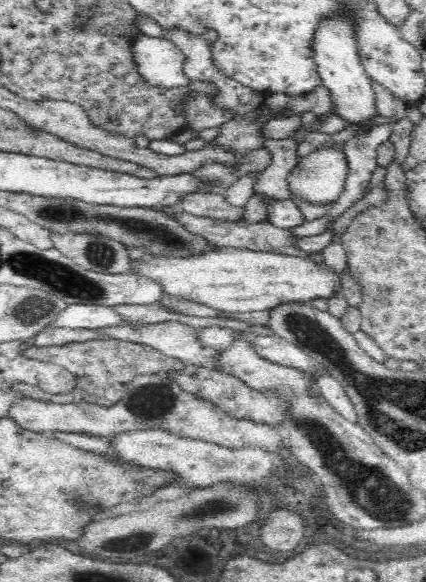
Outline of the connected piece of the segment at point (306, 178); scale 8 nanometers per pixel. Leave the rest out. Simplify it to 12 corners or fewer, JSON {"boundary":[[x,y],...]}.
{"boundary":[[318,149],[288,174],[290,198],[334,203],[344,190],[343,150]]}

